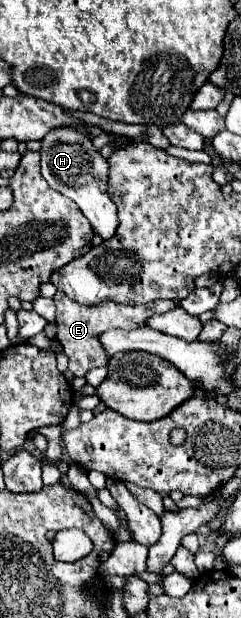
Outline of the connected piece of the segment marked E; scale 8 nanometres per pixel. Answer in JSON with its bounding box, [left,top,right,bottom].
[53,293,177,375]

